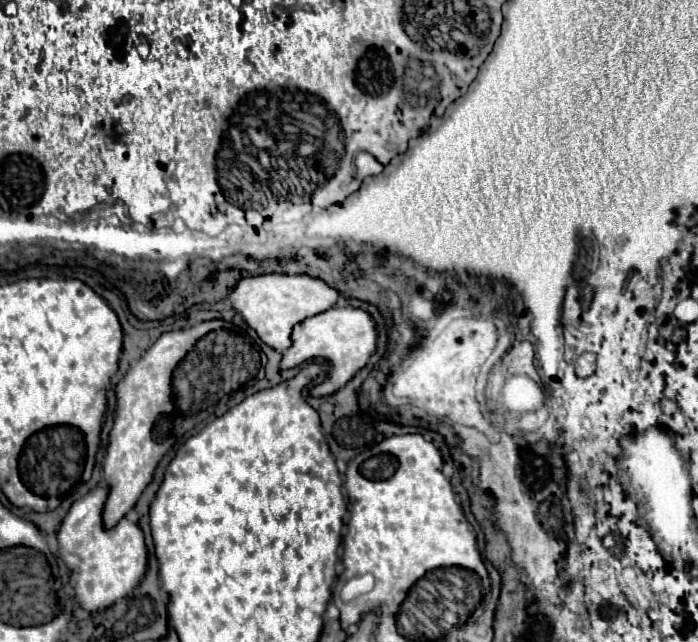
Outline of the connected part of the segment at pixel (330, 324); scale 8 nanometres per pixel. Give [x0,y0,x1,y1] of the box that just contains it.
[281,305,377,395]

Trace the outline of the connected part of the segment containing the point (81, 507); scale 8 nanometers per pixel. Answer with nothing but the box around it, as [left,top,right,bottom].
[57,487,147,613]

